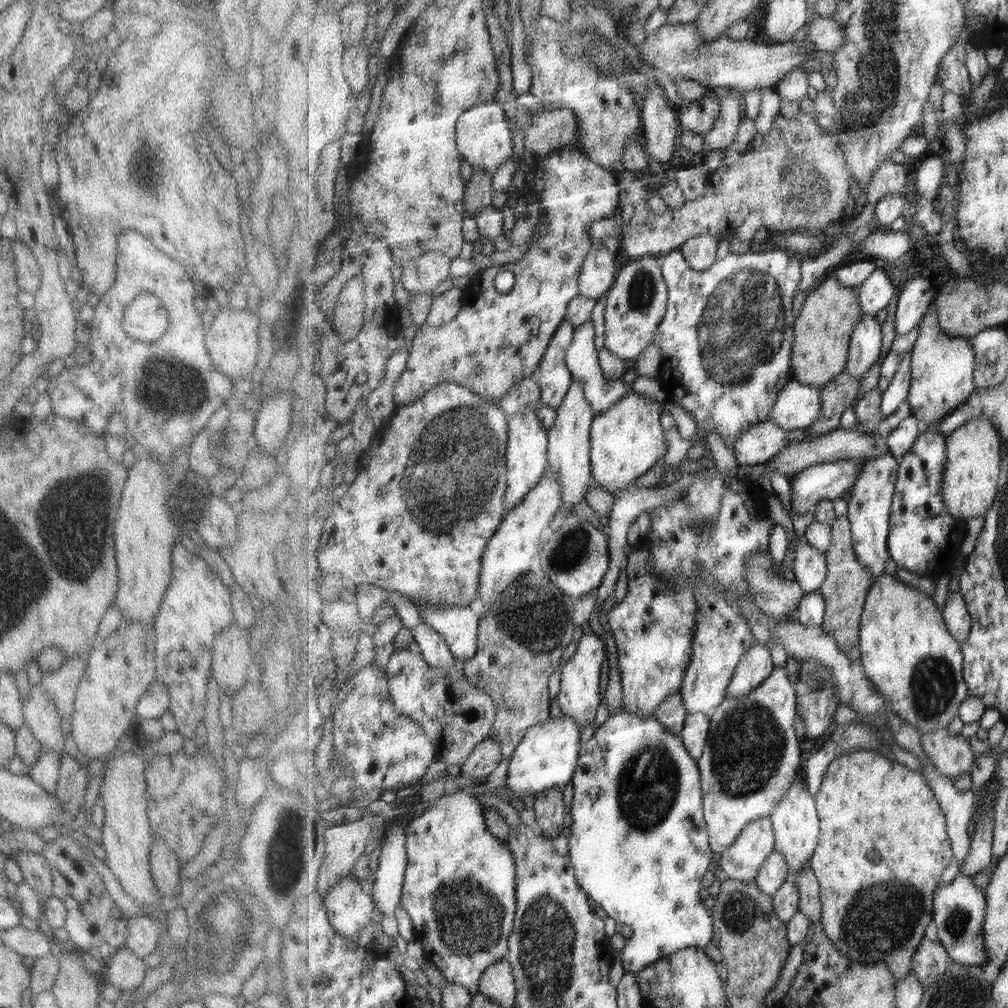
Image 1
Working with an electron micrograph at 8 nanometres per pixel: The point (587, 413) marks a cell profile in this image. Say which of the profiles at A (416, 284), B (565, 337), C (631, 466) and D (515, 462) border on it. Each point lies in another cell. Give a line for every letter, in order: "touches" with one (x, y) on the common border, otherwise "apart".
A: apart
B: touches (566, 394)
C: touches (591, 451)
D: touches (547, 447)

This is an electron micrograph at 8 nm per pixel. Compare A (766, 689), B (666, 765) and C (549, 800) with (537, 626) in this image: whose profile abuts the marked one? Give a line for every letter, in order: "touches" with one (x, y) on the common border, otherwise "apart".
A: apart
B: apart
C: apart

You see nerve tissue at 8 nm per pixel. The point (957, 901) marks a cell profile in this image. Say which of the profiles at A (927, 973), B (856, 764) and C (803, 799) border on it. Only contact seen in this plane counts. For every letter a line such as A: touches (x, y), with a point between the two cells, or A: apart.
A: touches (945, 948)
B: touches (933, 903)
C: apart

